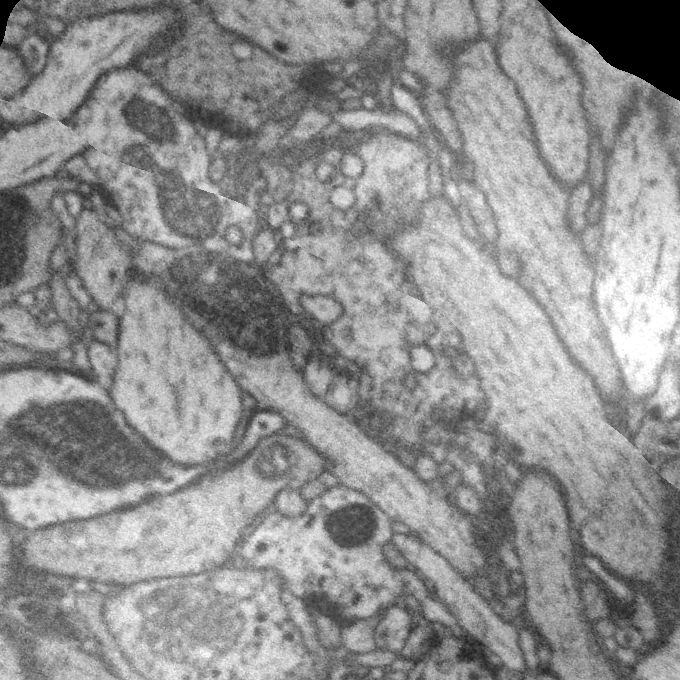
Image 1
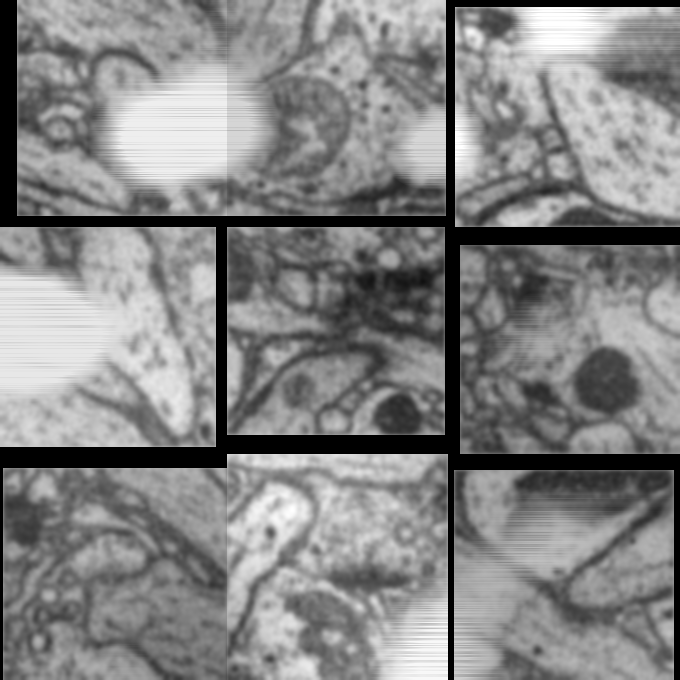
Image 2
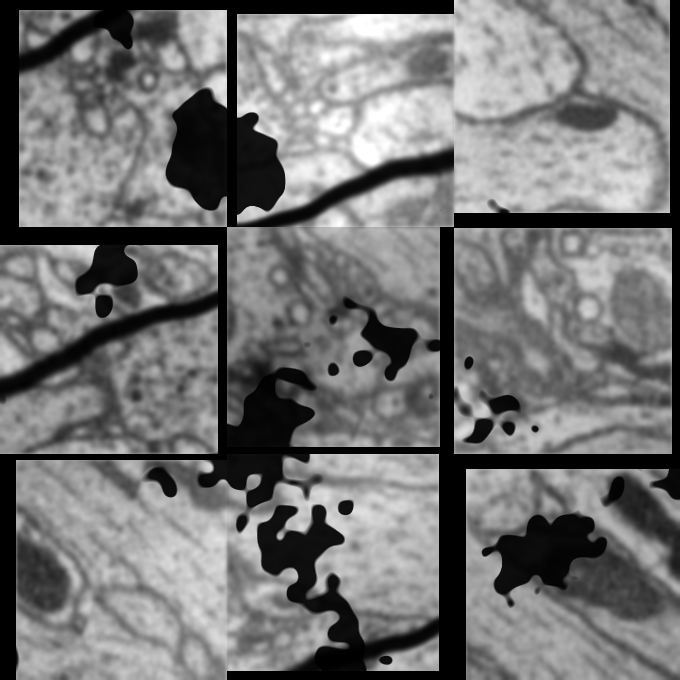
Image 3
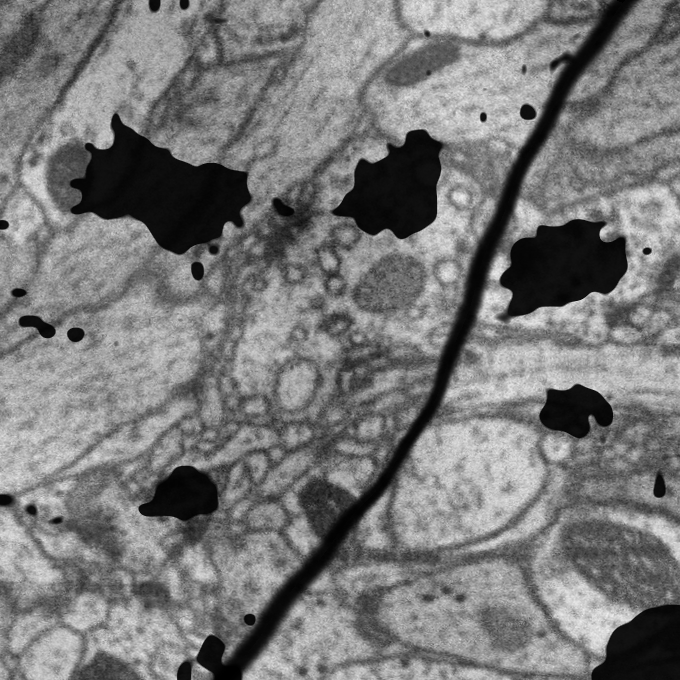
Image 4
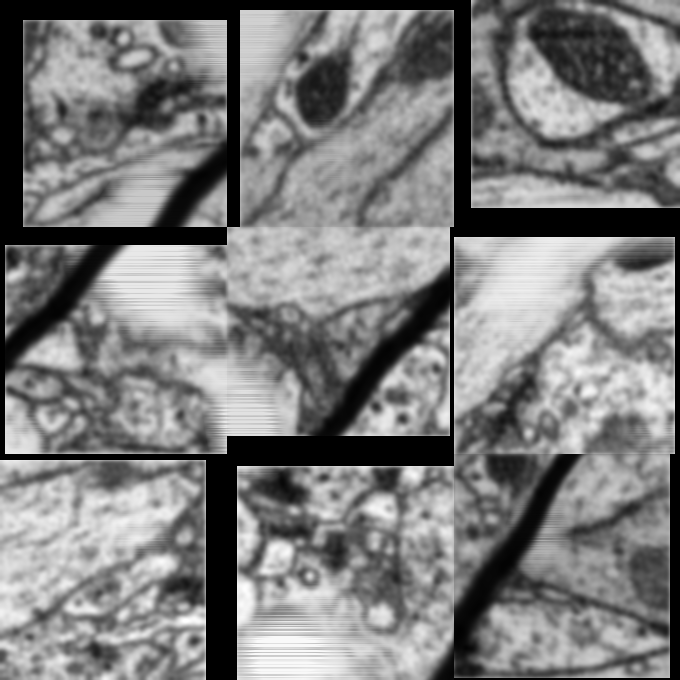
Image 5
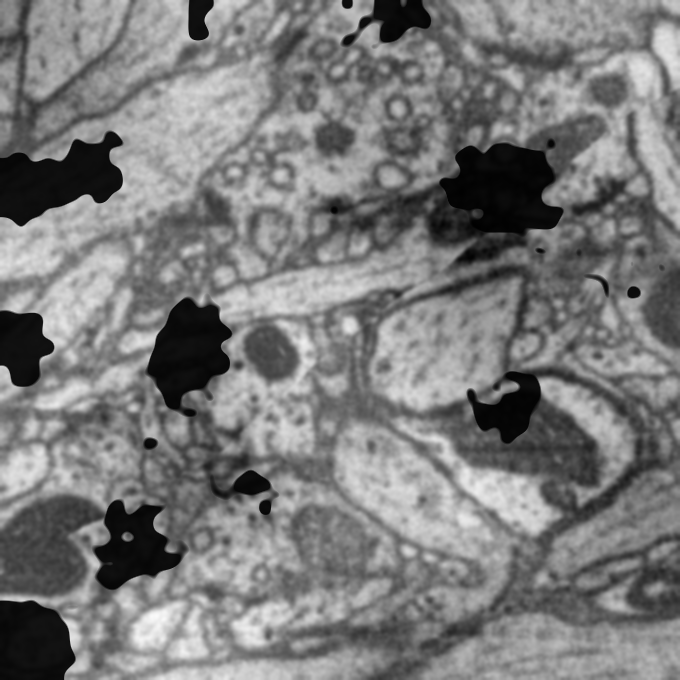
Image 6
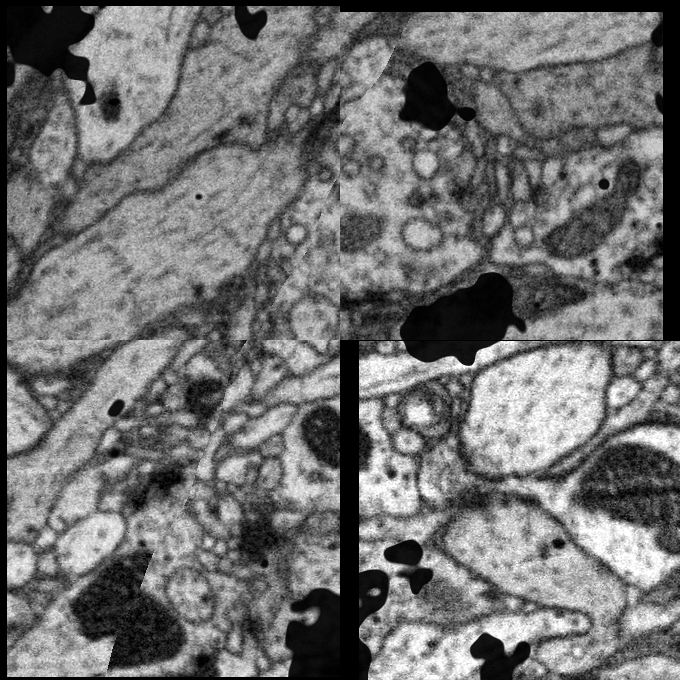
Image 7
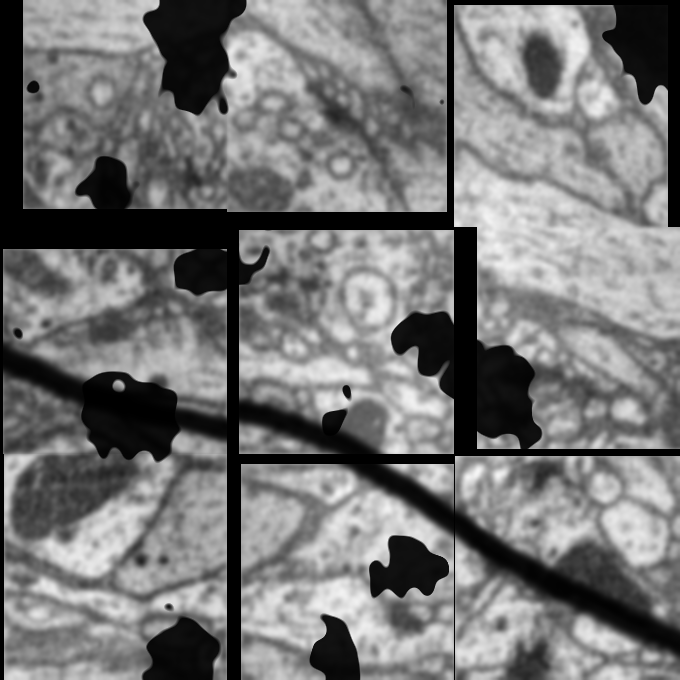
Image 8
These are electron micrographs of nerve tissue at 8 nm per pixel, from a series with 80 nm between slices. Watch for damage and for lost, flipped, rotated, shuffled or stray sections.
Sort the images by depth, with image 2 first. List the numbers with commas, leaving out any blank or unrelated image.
2, 1, 6, 7, 8, 4, 5, 3

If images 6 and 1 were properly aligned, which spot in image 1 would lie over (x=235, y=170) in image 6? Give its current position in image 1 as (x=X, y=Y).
(x=463, y=376)

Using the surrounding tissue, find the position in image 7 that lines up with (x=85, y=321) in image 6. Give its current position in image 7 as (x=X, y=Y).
(x=156, y=381)

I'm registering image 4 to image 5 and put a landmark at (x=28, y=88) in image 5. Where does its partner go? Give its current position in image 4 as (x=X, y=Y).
(x=227, y=360)

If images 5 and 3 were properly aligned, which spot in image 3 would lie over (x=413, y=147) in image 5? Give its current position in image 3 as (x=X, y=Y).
(x=646, y=667)

